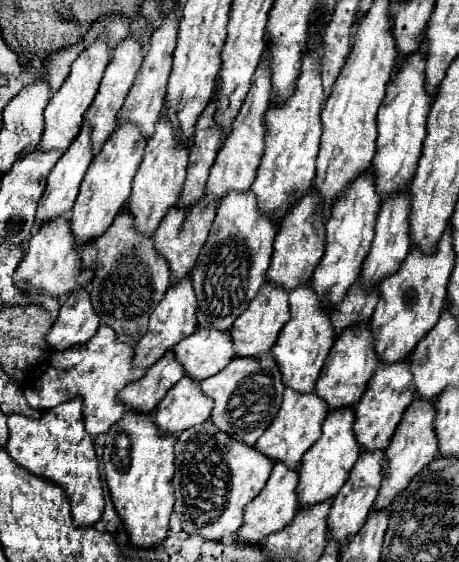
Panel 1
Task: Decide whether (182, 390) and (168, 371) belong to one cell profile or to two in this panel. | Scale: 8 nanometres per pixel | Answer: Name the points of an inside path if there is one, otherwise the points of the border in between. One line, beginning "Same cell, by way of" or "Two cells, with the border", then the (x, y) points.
Two cells, with the border (154, 411), (161, 402), (161, 399), (167, 394), (167, 391), (186, 374)

